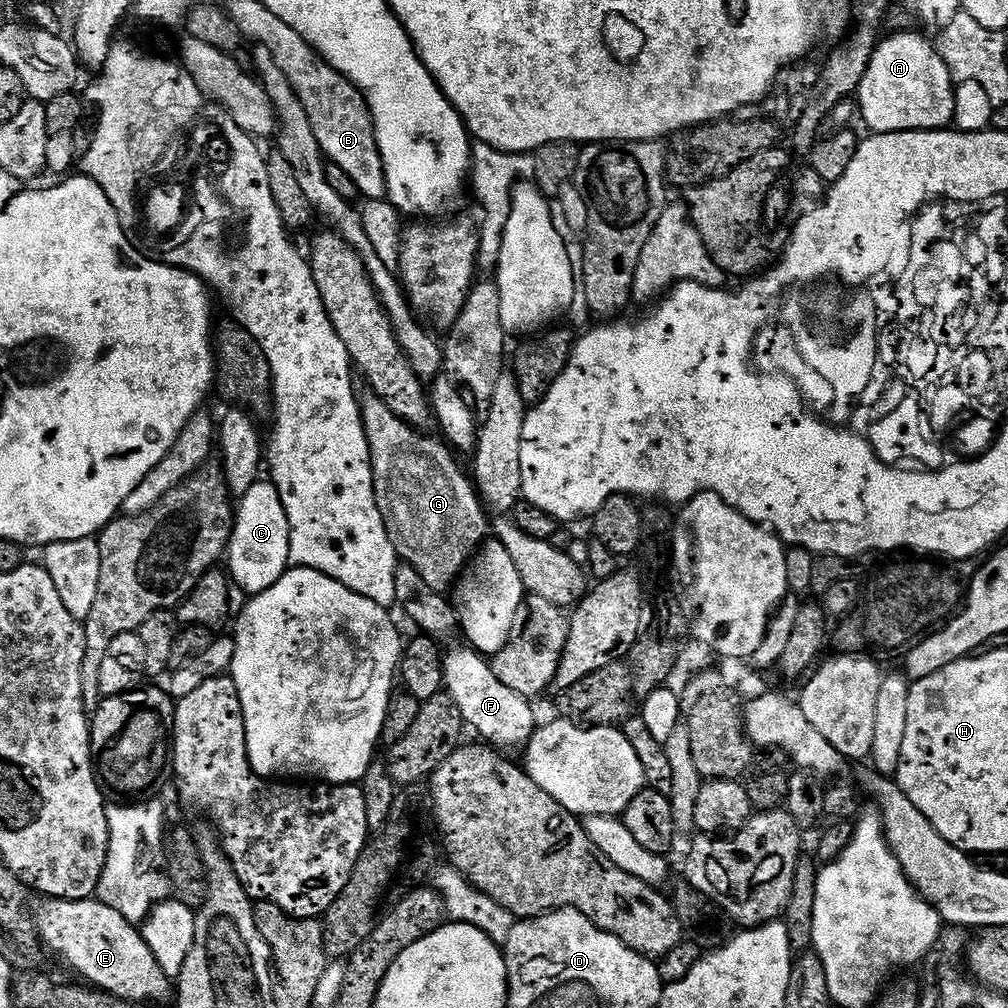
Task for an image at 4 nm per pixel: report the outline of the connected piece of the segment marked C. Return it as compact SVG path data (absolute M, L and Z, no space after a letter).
M258 482L246 490L246 494L239 497L238 507L234 512L234 523L232 525L232 537L228 540L226 549L227 571L230 573L230 580L237 589L240 588L247 594L255 594L270 590L278 578L287 572L290 565L288 555L290 554L290 522L286 518L286 510L282 506L282 498L278 494L276 485L271 482Z

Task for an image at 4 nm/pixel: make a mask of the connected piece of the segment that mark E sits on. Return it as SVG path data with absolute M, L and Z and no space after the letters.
M49 899L48 904L38 912L38 935L43 947L48 948L56 956L61 956L80 977L89 985L95 986L101 992L108 992L111 996L117 996L123 1000L164 1000L168 995L173 995L173 981L164 973L162 966L154 958L150 946L144 941L141 929L131 924L118 910L106 906L103 899L91 900L54 900Z

